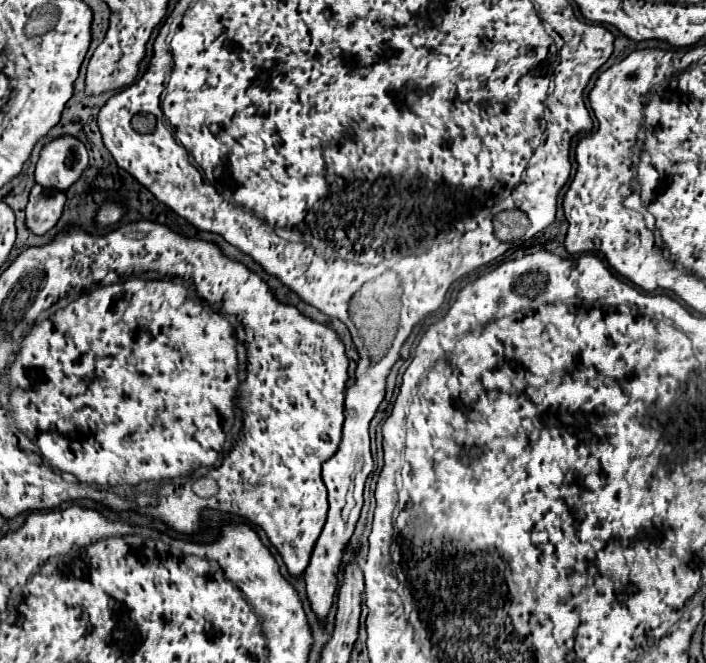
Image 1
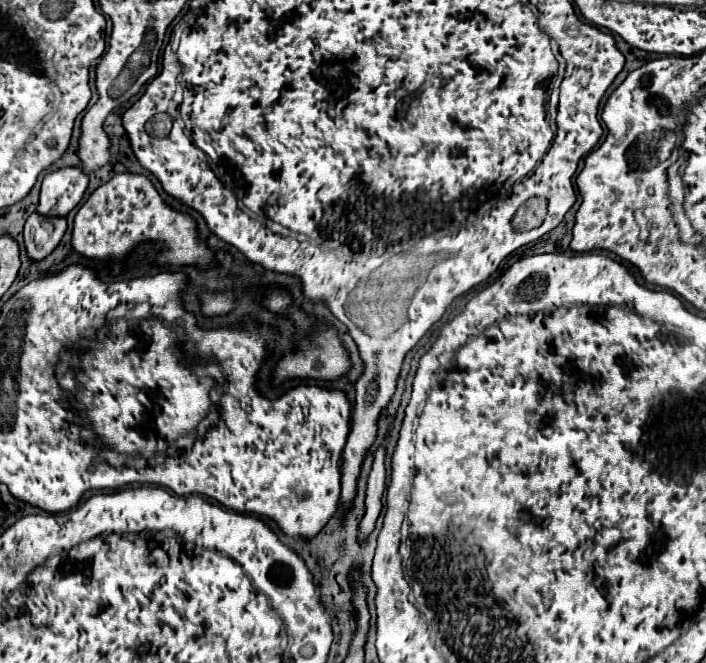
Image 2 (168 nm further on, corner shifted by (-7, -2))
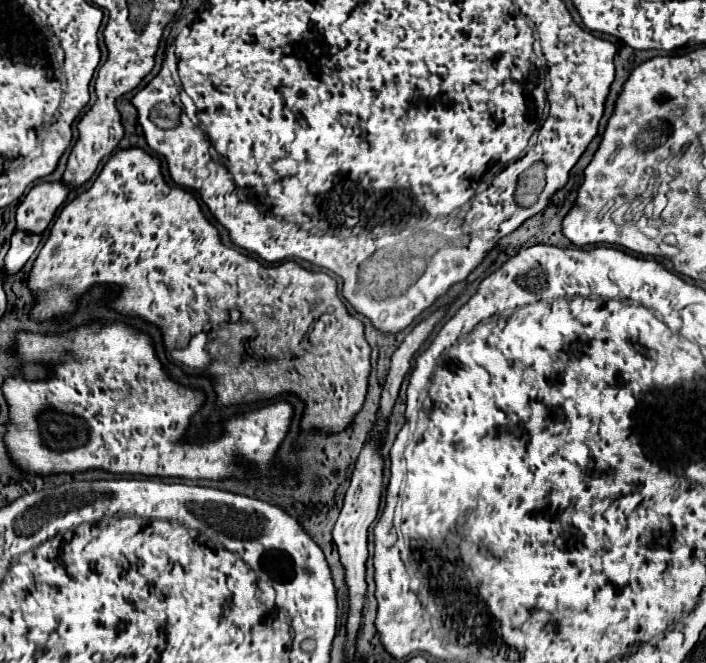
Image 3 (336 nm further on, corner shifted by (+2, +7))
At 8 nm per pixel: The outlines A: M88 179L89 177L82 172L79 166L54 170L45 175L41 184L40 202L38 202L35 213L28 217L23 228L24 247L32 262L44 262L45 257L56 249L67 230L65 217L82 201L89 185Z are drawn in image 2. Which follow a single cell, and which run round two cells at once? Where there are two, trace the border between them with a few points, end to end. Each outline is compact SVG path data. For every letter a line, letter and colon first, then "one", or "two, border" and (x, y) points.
A: two, border (35, 212), (41, 215), (64, 218)

